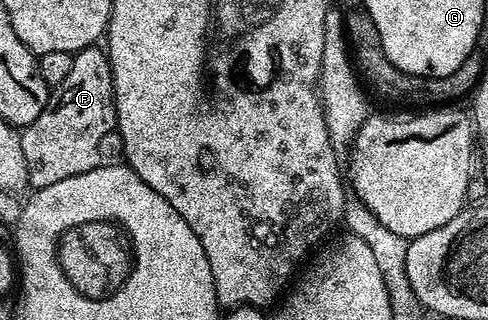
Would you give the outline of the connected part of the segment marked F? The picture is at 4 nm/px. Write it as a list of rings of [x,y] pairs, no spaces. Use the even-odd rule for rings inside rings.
[[[98,46],[81,48],[74,53],[68,78],[52,89],[50,101],[44,106],[40,118],[21,129],[24,162],[28,162],[29,187],[37,190],[52,186],[52,182],[60,182],[63,178],[72,178],[98,167],[103,159],[102,143],[115,128],[114,79],[110,73],[110,57]]]

